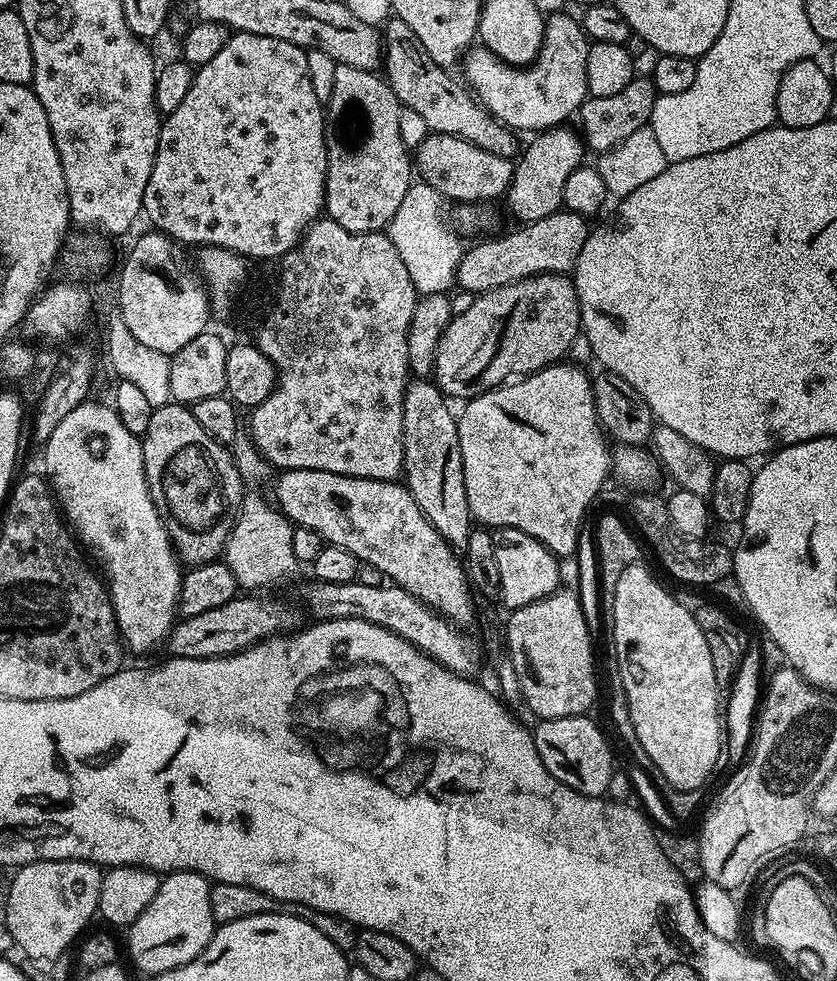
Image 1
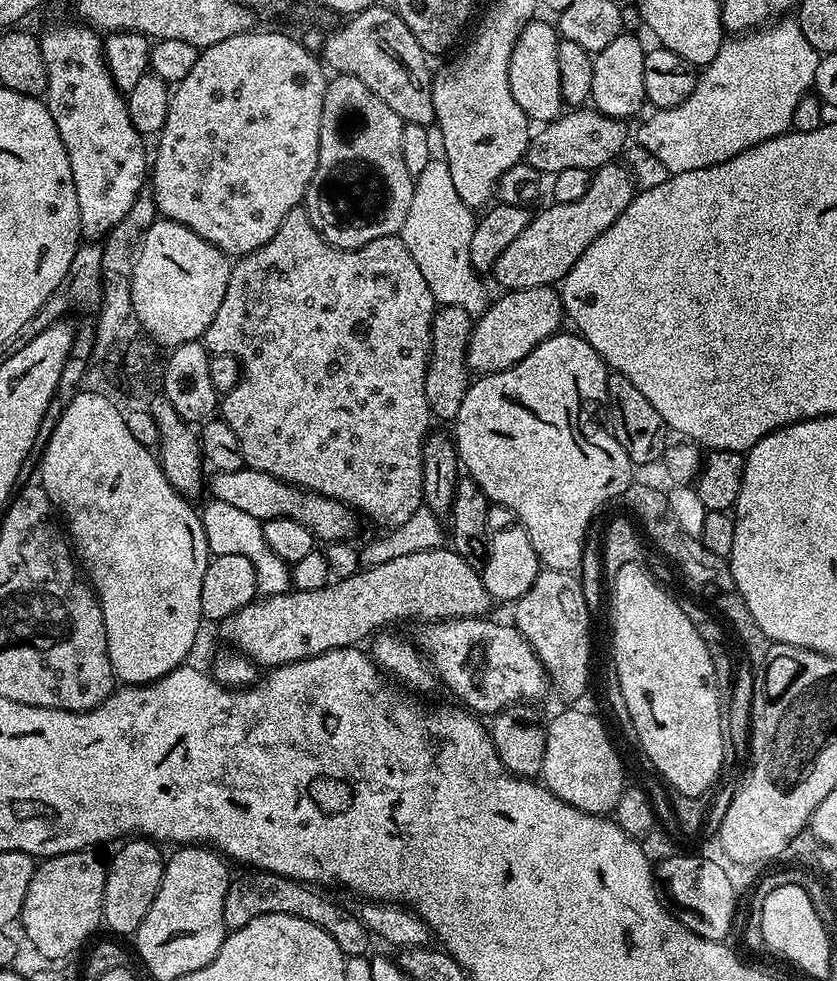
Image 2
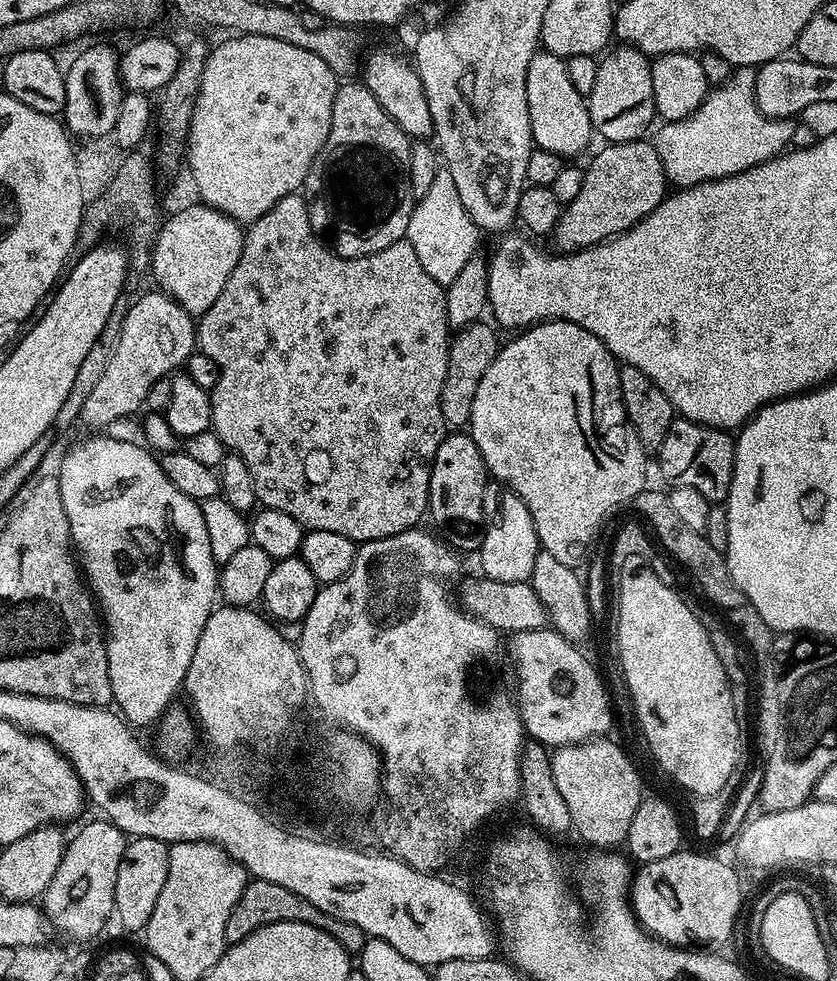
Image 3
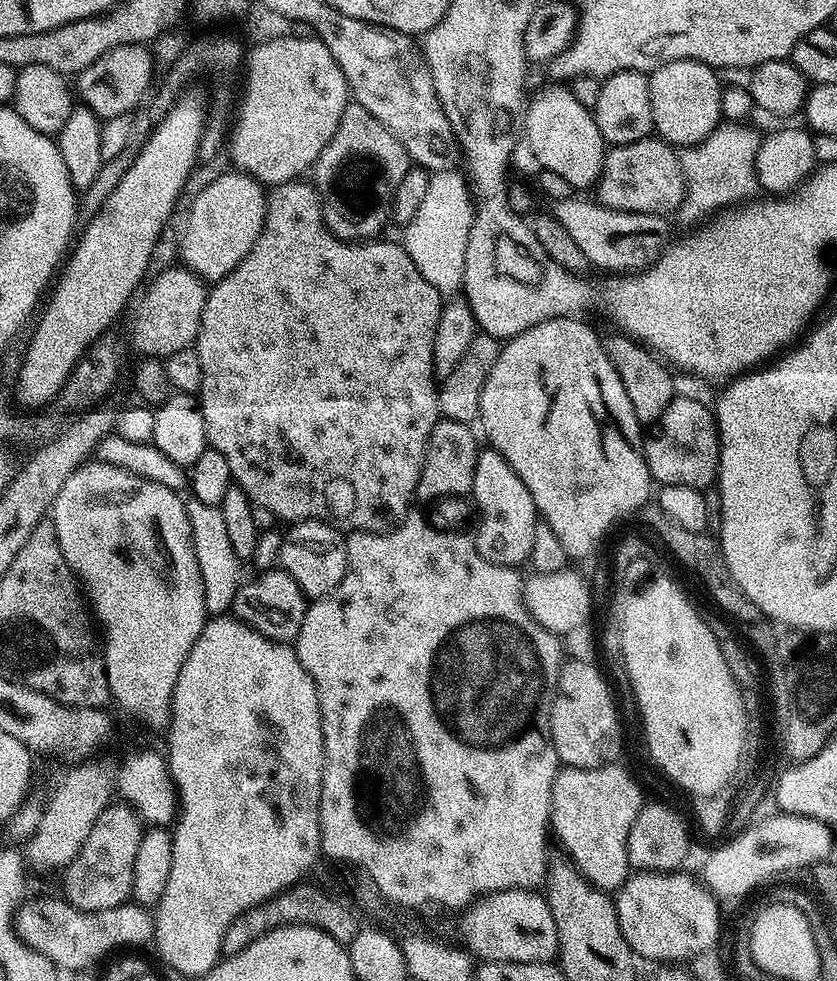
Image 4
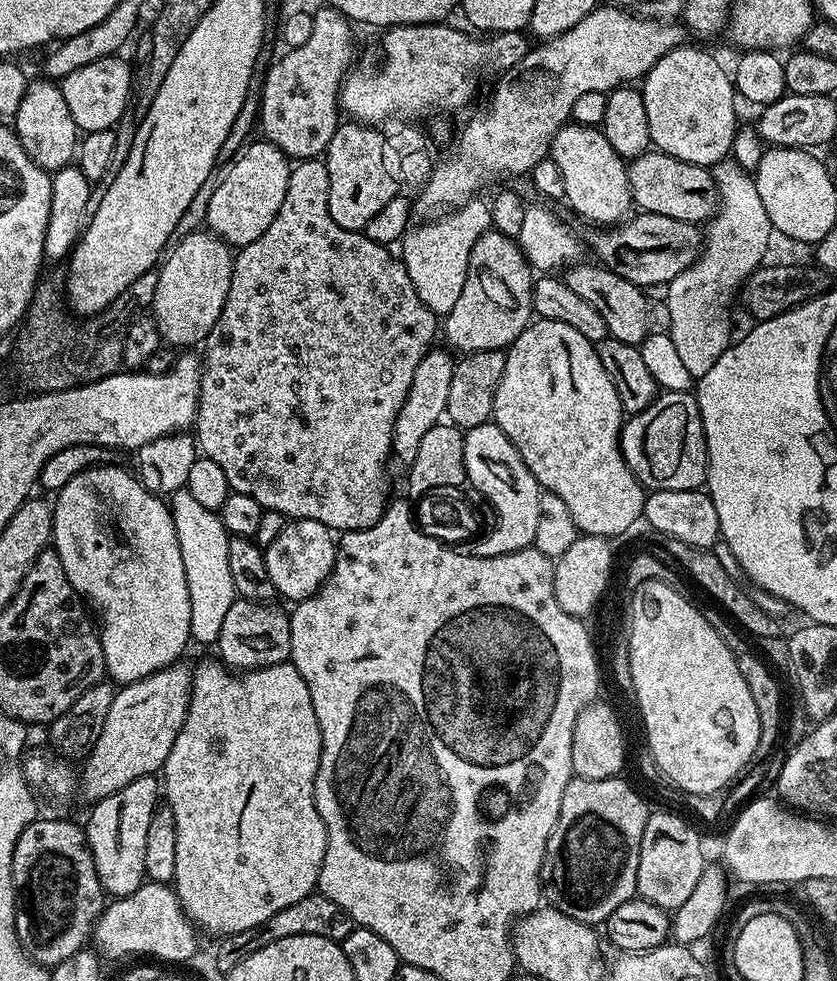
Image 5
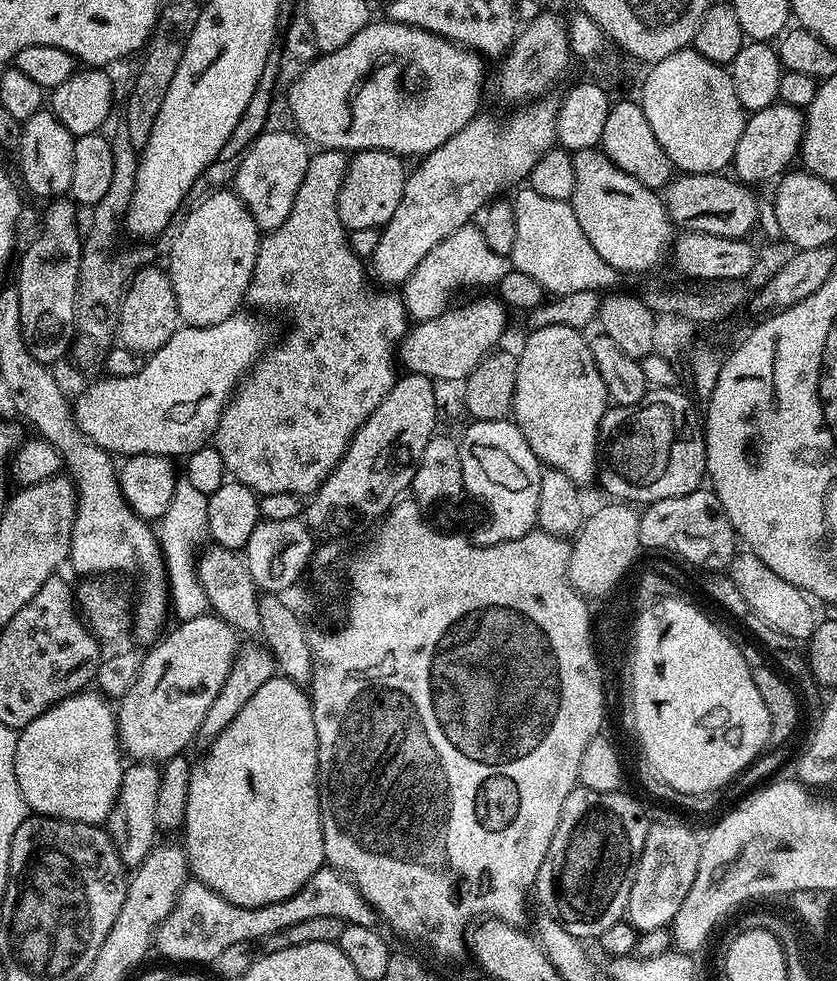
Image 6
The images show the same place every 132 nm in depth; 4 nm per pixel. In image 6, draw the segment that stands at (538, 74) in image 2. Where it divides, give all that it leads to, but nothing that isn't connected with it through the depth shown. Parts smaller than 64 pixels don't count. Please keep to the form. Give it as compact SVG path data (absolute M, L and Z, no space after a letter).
M599 147L587 148L575 153L574 162L574 194L571 205L582 231L590 240L590 245L621 274L627 272L648 272L656 268L669 255L674 243L674 225L668 218L668 210L664 201L653 189L647 188L638 178L630 178Z

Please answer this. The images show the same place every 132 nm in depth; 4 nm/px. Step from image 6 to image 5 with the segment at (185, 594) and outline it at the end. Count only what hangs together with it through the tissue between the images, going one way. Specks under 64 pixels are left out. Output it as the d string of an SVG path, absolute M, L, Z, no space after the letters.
M186 490L173 492L170 507L174 530L178 530L178 547L182 550L182 566L186 566L186 588L190 590L190 634L195 643L215 645L222 622L238 595L230 574L229 535L220 521L219 511L212 511Z

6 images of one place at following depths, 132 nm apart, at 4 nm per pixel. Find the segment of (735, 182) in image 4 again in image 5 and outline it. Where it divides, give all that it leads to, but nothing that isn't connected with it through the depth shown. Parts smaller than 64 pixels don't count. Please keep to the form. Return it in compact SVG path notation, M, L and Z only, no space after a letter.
M725 158L711 169L711 174L720 195L718 211L707 221L700 257L668 284L666 303L668 336L672 339L676 360L692 378L706 374L706 370L710 370L710 366L714 366L733 343L728 303L734 300L744 281L765 263L764 255L774 237L753 173L747 172L735 160Z

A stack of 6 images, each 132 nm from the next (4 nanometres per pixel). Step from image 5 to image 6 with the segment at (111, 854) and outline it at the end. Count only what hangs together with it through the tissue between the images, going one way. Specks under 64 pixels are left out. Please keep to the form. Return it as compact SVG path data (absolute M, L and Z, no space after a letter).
M134 762L125 767L116 805L112 807L106 821L106 831L114 842L121 864L132 870L152 853L158 840L154 809L158 798L159 781L160 768L155 763Z

